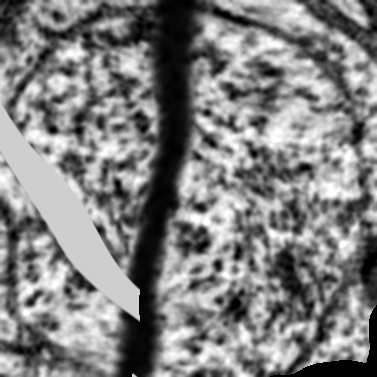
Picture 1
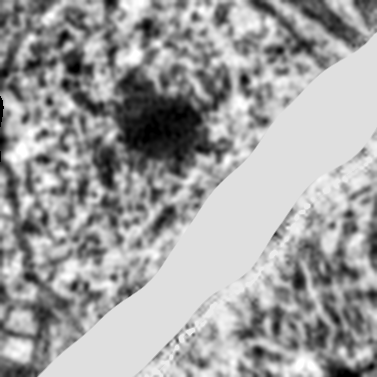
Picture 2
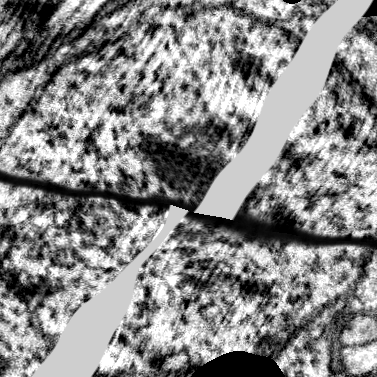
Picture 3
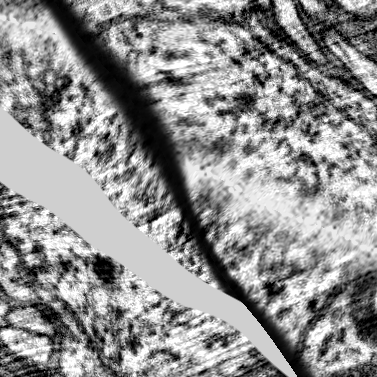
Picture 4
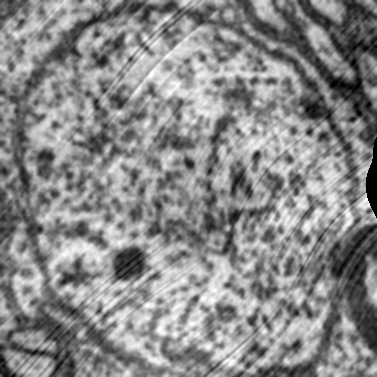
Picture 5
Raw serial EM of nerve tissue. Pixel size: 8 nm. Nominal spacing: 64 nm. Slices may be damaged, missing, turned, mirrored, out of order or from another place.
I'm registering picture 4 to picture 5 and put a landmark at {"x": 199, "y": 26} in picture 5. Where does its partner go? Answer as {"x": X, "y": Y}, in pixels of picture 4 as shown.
{"x": 212, "y": 33}

